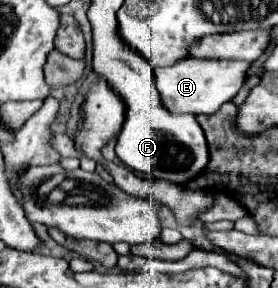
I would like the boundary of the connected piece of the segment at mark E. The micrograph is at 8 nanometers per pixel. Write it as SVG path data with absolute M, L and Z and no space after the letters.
M185 58L173 66L155 68L161 102L165 102L165 108L171 114L193 114L193 116L195 114L213 114L219 110L221 104L225 104L239 92L249 66L251 66L249 62L239 62L239 60Z

